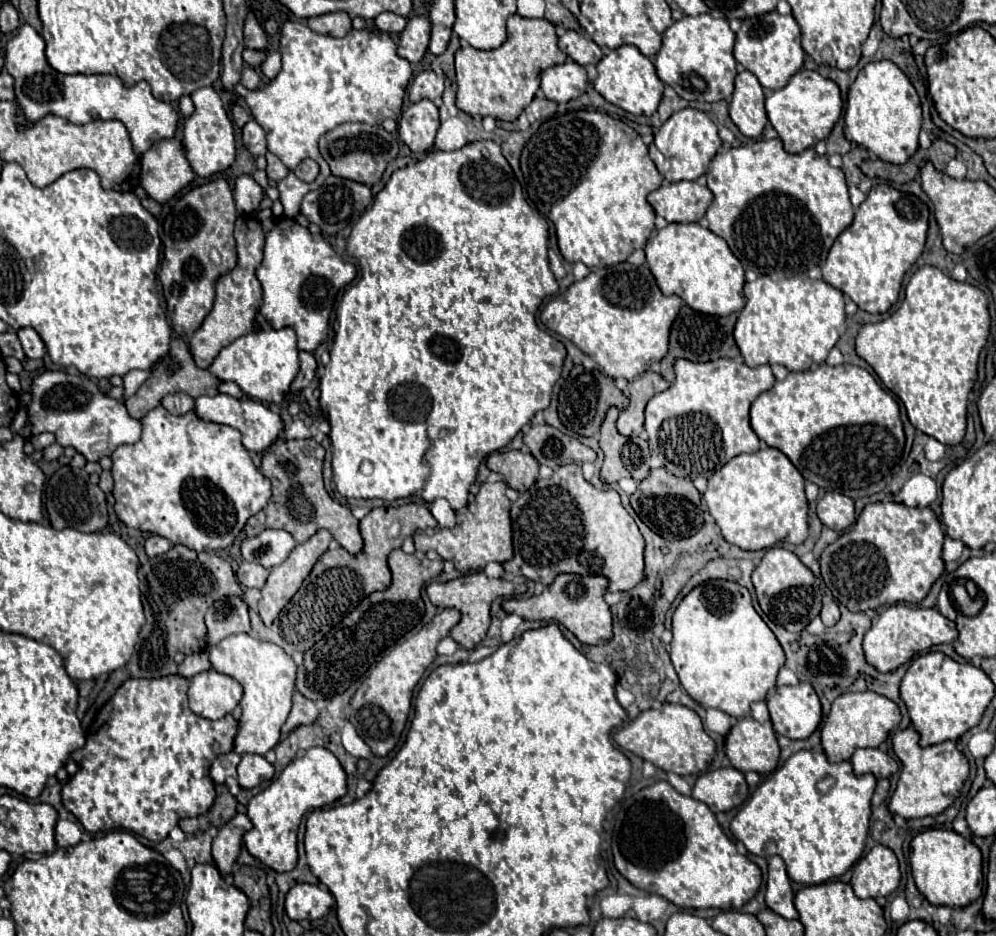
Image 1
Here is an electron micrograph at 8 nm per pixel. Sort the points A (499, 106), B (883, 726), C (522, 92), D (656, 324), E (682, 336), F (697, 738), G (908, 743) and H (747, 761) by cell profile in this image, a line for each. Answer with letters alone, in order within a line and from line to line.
A C
B
D
E
F
G
H

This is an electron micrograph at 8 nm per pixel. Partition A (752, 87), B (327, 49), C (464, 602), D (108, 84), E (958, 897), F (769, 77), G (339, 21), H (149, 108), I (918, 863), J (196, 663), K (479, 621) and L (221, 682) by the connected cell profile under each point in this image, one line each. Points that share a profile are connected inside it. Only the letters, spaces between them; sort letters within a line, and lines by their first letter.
A
B
C K
D H
E I
F
G
J
L

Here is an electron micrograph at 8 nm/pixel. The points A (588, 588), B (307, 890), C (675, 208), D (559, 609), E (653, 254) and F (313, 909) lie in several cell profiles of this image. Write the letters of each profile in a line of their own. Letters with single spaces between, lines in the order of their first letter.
A D
B F
C
E

